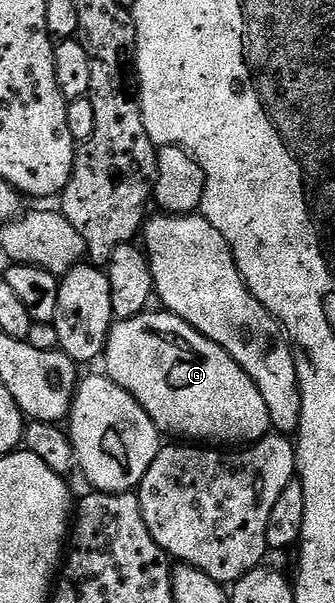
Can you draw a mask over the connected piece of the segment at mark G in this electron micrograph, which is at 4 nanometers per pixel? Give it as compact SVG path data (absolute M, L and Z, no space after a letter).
M148 310L128 320L116 320L107 339L106 375L137 398L159 428L179 442L194 442L199 446L250 446L259 443L272 431L269 410L261 390L217 342L201 335L174 313L166 310Z

